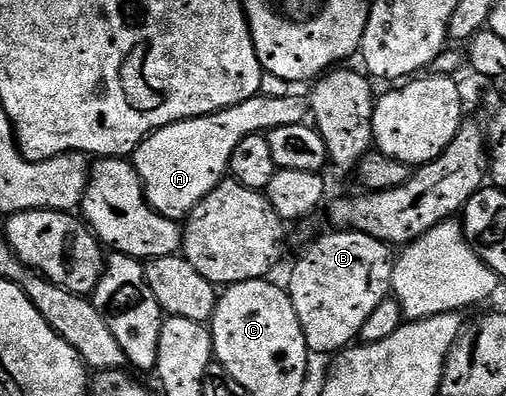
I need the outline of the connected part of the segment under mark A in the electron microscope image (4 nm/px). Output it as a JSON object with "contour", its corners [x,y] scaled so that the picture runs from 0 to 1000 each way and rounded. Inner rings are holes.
{"contour":[[[510,235],[472,265],[457,265],[449,275],[401,295],[346,306],[338,316],[300,331],[259,394],[263,424],[271,432],[287,503],[298,518],[298,528],[332,553],[364,556],[374,535],[385,528],[385,518],[393,518],[393,508],[401,508],[401,497],[409,497],[409,487],[423,482],[453,442],[457,386],[464,386],[464,366],[472,366],[480,346],[530,336],[559,316],[591,316],[605,308],[613,288],[611,265],[597,242],[593,250],[591,240],[581,235],[567,245],[528,245]]]}

